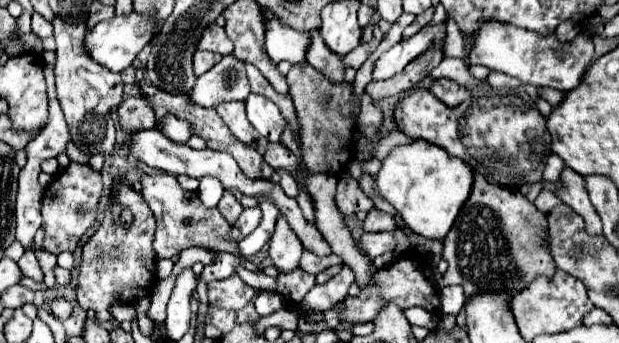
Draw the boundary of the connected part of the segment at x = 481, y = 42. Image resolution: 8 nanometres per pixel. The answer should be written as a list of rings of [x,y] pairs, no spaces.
[[[485,22],[469,52],[469,62],[509,74],[525,84],[569,92],[579,84],[579,78],[583,78],[587,66],[593,62],[593,42],[579,34],[573,42],[561,44],[555,36],[537,36],[511,24]]]

